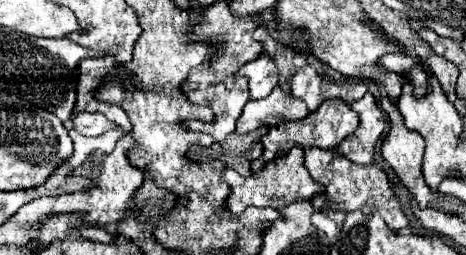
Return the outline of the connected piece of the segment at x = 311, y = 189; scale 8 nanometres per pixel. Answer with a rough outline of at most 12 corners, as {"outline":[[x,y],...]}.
{"outline":[[303,148],[269,162],[261,174],[227,168],[225,208],[285,208],[323,194],[307,176]]}

